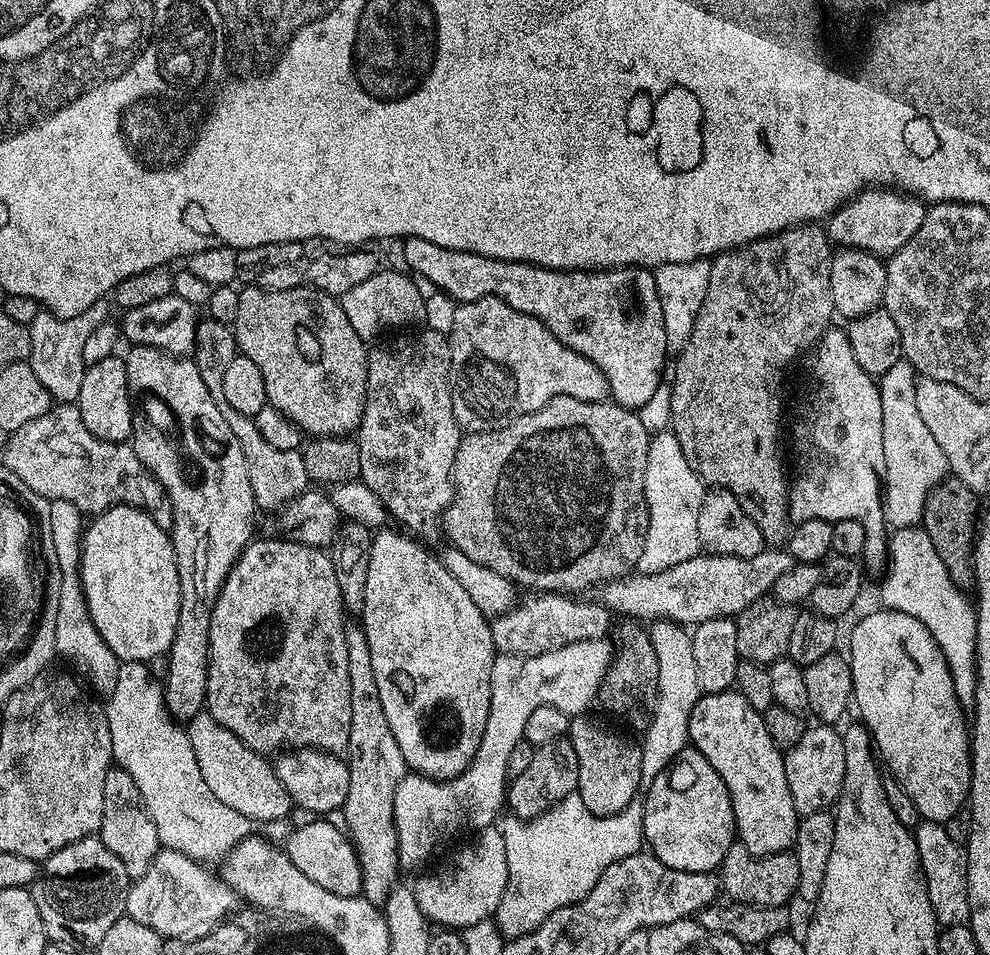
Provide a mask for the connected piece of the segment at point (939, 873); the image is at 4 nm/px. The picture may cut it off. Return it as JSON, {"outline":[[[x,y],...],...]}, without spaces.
{"outline":[[[921,820],[919,824],[915,825],[914,835],[916,838],[916,845],[918,846],[918,858],[920,859],[920,871],[924,873],[924,881],[926,882],[926,890],[930,894],[930,906],[936,915],[937,925],[949,928],[955,924],[968,924],[970,921],[970,894],[968,893],[968,853],[965,845],[954,842],[947,833],[945,825],[936,824],[933,820]]]}

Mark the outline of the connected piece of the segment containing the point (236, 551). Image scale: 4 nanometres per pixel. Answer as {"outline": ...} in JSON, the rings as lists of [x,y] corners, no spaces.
{"outline":[[[140,418],[133,419],[132,421],[132,435],[130,437],[130,443],[133,450],[138,454],[140,461],[151,470],[154,474],[154,478],[158,478],[158,482],[162,482],[162,486],[166,490],[166,494],[170,498],[172,503],[172,527],[170,529],[170,535],[172,538],[172,545],[174,546],[174,554],[176,555],[176,561],[178,562],[178,578],[180,579],[180,589],[182,590],[182,602],[180,603],[180,617],[178,618],[178,630],[174,634],[174,642],[167,650],[166,661],[168,660],[168,680],[163,681],[164,685],[164,701],[168,707],[168,714],[173,720],[177,722],[187,722],[196,717],[206,704],[206,686],[208,685],[208,639],[210,638],[210,618],[212,617],[212,608],[216,605],[216,599],[218,594],[222,590],[225,578],[230,574],[230,570],[236,565],[236,559],[244,553],[244,548],[247,544],[252,543],[254,539],[254,533],[257,531],[258,520],[256,524],[256,515],[258,515],[258,509],[256,507],[256,499],[254,498],[254,490],[250,490],[250,474],[246,470],[246,458],[242,454],[242,446],[238,446],[238,442],[234,439],[225,439],[225,444],[221,446],[220,453],[217,456],[208,456],[204,460],[205,468],[200,472],[200,480],[191,480],[186,473],[180,469],[180,452],[171,444],[170,441],[164,437],[164,432],[156,424],[151,424],[148,420],[140,420]]]}

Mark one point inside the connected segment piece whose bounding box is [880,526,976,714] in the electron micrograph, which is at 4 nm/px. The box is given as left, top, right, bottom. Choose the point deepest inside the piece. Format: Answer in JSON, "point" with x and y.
{"point":[916,582]}

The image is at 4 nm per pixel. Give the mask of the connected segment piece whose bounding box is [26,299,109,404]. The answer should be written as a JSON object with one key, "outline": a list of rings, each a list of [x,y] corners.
{"outline":[[[107,299],[94,302],[82,314],[74,314],[70,318],[62,318],[53,312],[42,310],[34,322],[27,325],[30,334],[30,354],[27,363],[34,370],[34,375],[42,386],[52,395],[53,401],[70,404],[79,401],[82,390],[82,378],[86,367],[82,358],[82,350],[90,338],[90,333],[98,326],[102,326],[108,319]]]}

